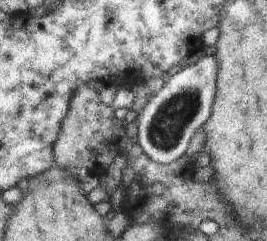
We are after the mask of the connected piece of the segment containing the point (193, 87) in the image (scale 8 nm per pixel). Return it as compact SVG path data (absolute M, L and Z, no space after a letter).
M202 54L194 65L184 67L172 77L165 77L164 87L150 97L138 113L136 142L150 161L169 165L190 148L192 137L210 118L217 91L217 68L214 55Z

